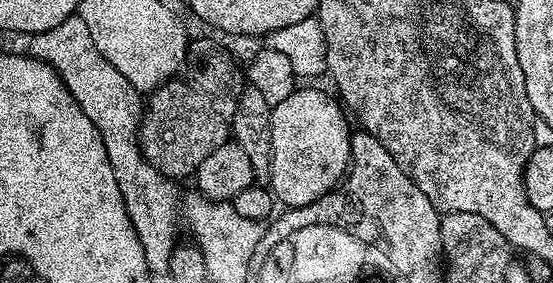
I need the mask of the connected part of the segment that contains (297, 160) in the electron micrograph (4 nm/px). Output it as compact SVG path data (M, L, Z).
M303 85L271 108L269 190L278 202L283 202L284 208L315 203L317 197L325 197L325 193L340 186L349 170L353 131L347 128L348 116L340 100L331 95L318 91L315 85Z

